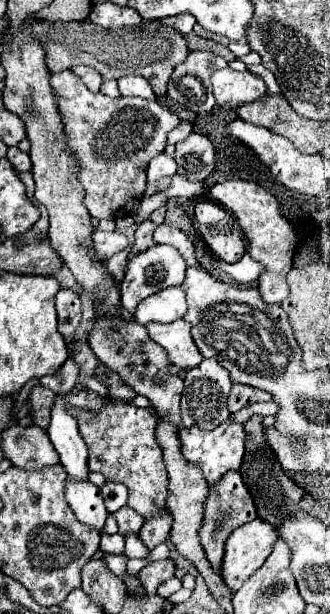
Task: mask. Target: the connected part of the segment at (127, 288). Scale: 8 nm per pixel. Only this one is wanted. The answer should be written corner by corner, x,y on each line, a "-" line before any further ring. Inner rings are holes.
154,244
152,248
144,250
144,252
138,252
138,254
134,254
128,260
126,276
124,276
124,282
120,284
122,306
132,314
140,300
144,300
144,298
148,298
148,296
152,296
152,294
156,294
156,292
160,292
164,288
182,284
184,282
184,276
186,276
186,262
178,254
178,250
174,250
174,246

